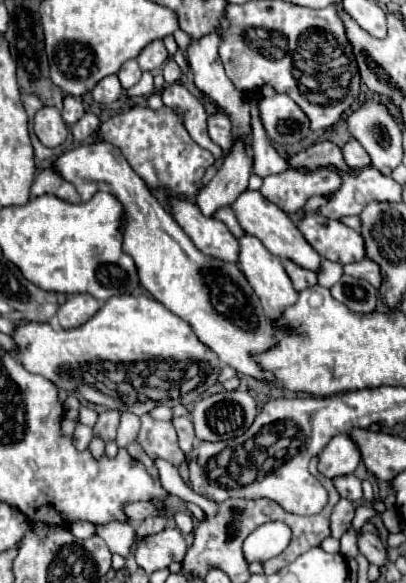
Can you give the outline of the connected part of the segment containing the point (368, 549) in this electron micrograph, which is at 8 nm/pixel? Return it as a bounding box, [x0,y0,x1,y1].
[358,534,388,566]

